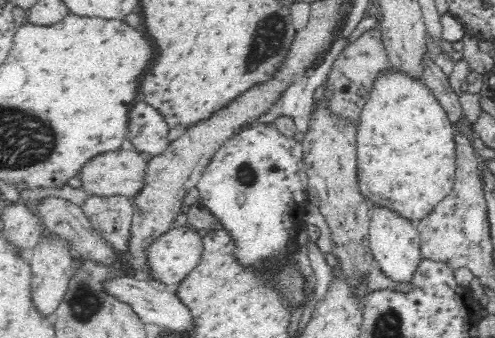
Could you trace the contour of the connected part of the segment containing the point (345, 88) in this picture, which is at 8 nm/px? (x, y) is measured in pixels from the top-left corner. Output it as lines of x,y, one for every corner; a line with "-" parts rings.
377,27
367,30
347,44
338,56
325,84
325,96
329,99
333,112
338,116
344,116
348,122
357,123
360,119
360,112
369,98
375,78
381,74
381,70
387,70
389,67
391,66

